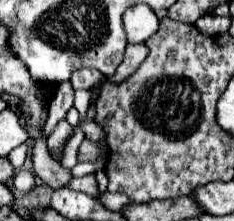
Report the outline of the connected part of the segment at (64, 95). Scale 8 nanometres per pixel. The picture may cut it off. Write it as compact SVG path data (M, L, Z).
M63 81L57 85L57 95L53 97L51 101L51 109L49 109L49 117L47 117L47 123L43 127L43 135L49 137L51 131L55 129L55 125L65 119L67 111L73 107L73 89L71 89L71 83L69 81Z

